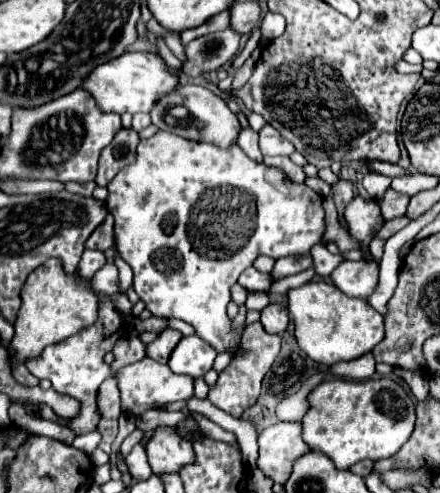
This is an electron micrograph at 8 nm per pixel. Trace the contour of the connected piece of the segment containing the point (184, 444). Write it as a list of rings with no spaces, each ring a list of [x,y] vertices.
[[[157,426],[145,444],[145,452],[155,474],[177,472],[193,460],[191,444],[173,426]]]

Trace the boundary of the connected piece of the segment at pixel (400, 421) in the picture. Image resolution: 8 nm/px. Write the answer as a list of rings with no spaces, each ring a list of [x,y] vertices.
[[[379,378],[379,380],[367,380],[367,382],[357,382],[357,380],[325,380],[321,382],[311,394],[309,394],[309,412],[303,416],[303,440],[313,448],[323,454],[327,454],[337,468],[347,470],[355,462],[371,458],[371,460],[381,460],[381,458],[391,458],[395,456],[401,446],[409,440],[413,426],[415,426],[415,406],[417,400],[407,394],[407,390],[391,378]]]

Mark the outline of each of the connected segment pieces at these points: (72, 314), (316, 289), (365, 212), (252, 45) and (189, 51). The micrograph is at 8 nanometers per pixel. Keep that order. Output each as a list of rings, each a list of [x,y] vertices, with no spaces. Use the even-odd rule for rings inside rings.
[[[47,260],[43,266],[31,272],[23,286],[21,298],[23,304],[15,320],[15,336],[9,342],[9,348],[13,350],[13,356],[9,358],[11,368],[41,356],[45,346],[63,342],[69,336],[79,334],[87,326],[95,324],[97,320],[97,296],[89,290],[85,280],[67,276],[59,266],[59,260]]]
[[[307,282],[287,290],[287,310],[295,322],[299,348],[317,364],[333,364],[333,358],[359,358],[375,348],[385,336],[383,316],[361,298],[349,298],[333,282]]]
[[[355,196],[345,208],[345,222],[349,226],[349,234],[363,242],[363,246],[369,246],[373,228],[383,226],[377,200],[363,200],[361,196]]]
[[[256,28],[252,31],[251,35],[249,36],[245,47],[242,49],[240,54],[234,59],[233,61],[233,67],[239,68],[239,66],[242,66],[250,57],[250,54],[260,45],[260,30],[259,28]]]
[[[231,28],[215,34],[201,36],[185,46],[187,60],[183,62],[183,72],[189,78],[201,78],[203,74],[215,72],[233,60],[239,50],[241,36],[235,36]]]

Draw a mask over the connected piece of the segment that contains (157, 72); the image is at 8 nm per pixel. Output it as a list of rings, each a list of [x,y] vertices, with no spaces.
[[[125,52],[123,56],[109,60],[105,64],[95,66],[87,78],[81,82],[81,90],[87,90],[101,112],[115,112],[115,114],[135,114],[135,112],[151,112],[155,100],[163,96],[163,92],[171,92],[175,88],[177,78],[173,78],[165,66],[165,62],[157,54],[143,54],[143,52]]]

